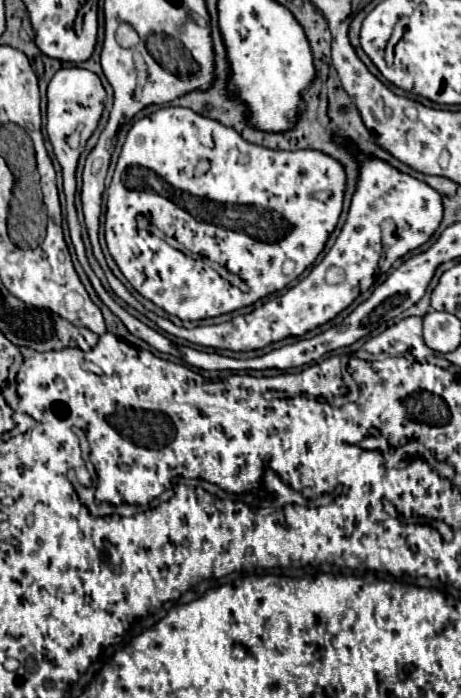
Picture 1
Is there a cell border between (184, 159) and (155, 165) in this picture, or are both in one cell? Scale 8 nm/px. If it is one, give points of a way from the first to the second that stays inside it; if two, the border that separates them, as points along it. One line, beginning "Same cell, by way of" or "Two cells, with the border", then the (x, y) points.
Same cell, by way of (168, 168)

